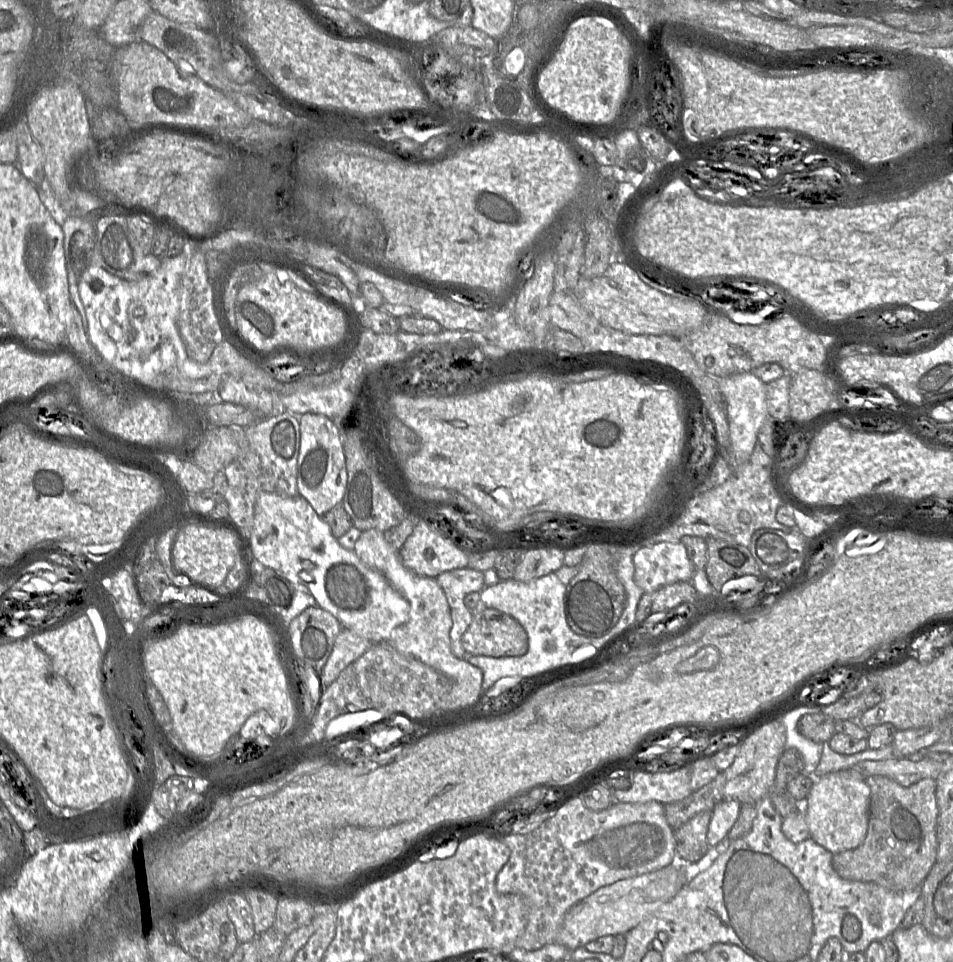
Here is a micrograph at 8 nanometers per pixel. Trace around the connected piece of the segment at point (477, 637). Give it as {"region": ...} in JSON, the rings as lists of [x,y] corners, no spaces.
{"region":[[[493,608],[473,612],[468,629],[462,636],[465,652],[476,656],[515,657],[528,651],[528,636],[522,625],[510,615]]]}

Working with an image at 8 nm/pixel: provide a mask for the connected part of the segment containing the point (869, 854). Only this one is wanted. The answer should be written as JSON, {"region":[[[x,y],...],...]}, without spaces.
{"region":[[[874,775],[865,782],[870,788],[865,840],[855,849],[835,854],[833,869],[845,880],[872,882],[893,892],[919,890],[937,857],[936,781],[926,778],[903,786],[888,777]]]}

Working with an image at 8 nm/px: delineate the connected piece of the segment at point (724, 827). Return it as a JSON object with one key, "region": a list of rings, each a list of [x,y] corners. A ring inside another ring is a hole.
{"region":[[[737,800],[720,801],[711,811],[707,841],[712,851],[718,851],[739,816],[741,803]]]}

